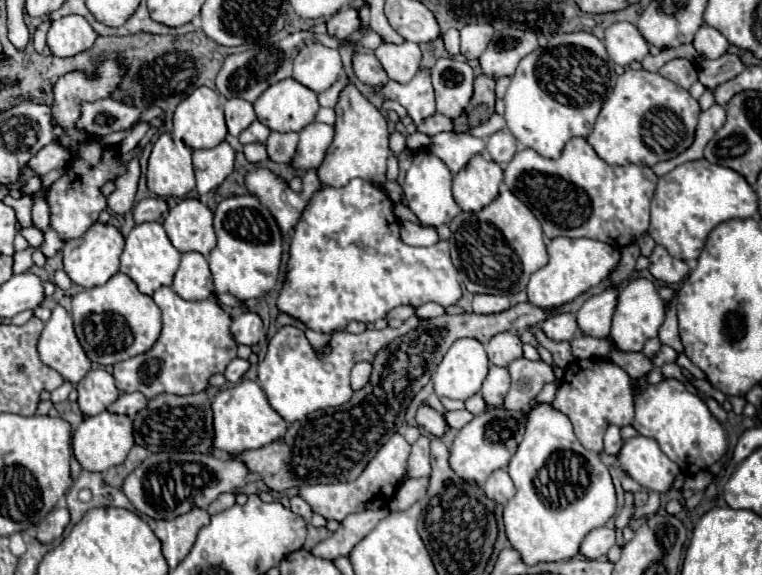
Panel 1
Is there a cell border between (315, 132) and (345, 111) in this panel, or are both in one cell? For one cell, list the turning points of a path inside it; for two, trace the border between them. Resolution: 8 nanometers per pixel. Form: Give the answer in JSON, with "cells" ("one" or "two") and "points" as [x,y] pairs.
{"cells":"two","points":[[317,170],[322,166],[322,163],[326,158],[327,152],[329,151],[331,144],[333,143],[335,135],[334,126]]}

